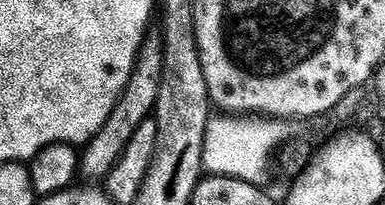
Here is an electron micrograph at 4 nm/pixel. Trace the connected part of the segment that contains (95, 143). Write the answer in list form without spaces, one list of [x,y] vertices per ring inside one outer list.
[[[159,29],[148,30],[143,37],[143,44],[139,50],[139,56],[135,62],[135,68],[131,79],[125,85],[113,113],[105,121],[105,125],[95,134],[81,151],[81,175],[82,178],[106,180],[107,175],[117,165],[121,153],[125,153],[125,145],[133,138],[133,133],[141,129],[146,119],[155,114],[159,85],[163,76],[163,33]]]

